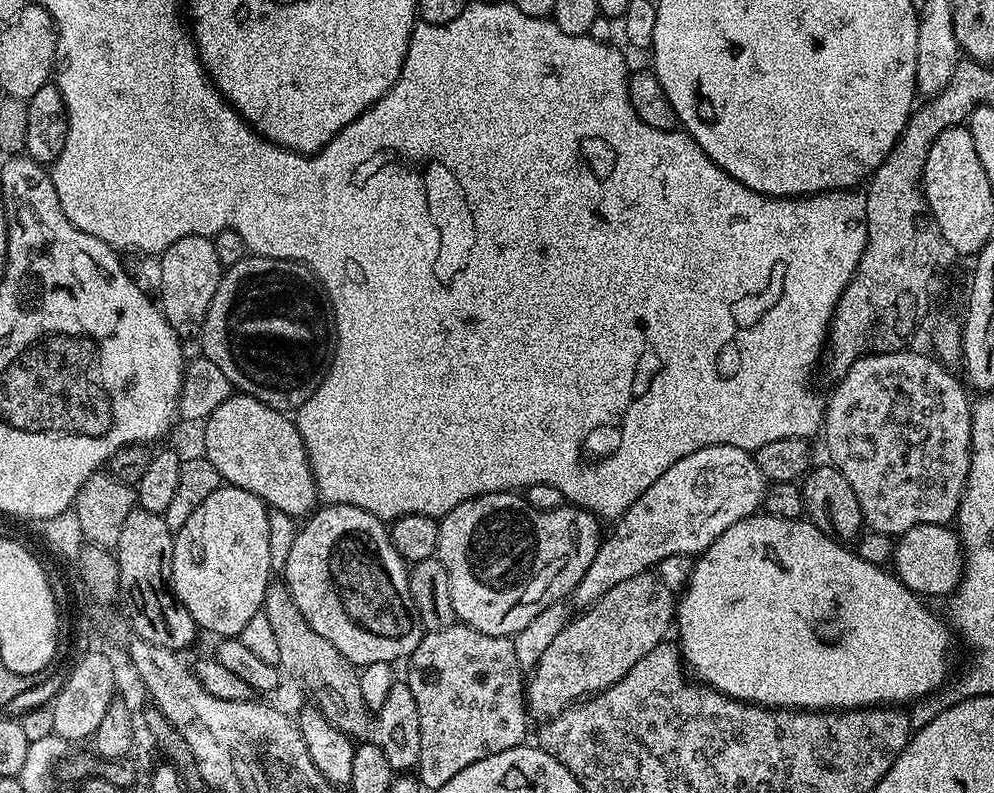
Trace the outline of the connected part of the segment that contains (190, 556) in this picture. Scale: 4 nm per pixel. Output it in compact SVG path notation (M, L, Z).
M221 486L218 490L214 490L214 494L210 494L210 498L206 498L206 502L202 502L202 506L198 506L198 510L194 510L194 514L190 514L186 526L182 526L182 530L175 532L174 554L172 555L172 593L175 594L182 606L186 606L190 618L194 618L197 629L204 631L205 628L206 631L213 632L218 636L217 638L239 637L246 622L250 622L250 618L261 615L266 590L274 576L272 573L272 524L268 521L268 515L270 515L268 505L254 494L241 488Z

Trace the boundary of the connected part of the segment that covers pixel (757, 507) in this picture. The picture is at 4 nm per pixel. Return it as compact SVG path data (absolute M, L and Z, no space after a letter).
M706 446L702 450L694 450L694 454L686 454L646 494L638 497L624 515L611 525L612 533L605 535L600 541L598 554L594 554L594 562L590 562L590 570L578 582L574 600L580 606L593 604L606 590L614 590L618 582L626 582L626 578L634 578L638 574L655 569L662 558L671 556L695 557L705 552L720 536L728 534L730 526L743 522L748 516L755 516L761 511L766 481L758 470L753 453L742 450L738 446Z

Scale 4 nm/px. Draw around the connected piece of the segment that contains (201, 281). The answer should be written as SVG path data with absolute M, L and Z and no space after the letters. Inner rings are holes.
M187 236L178 238L159 257L160 260L160 296L158 303L166 322L181 338L195 337L204 325L206 310L218 290L222 275L222 265L216 253L215 243L207 236Z

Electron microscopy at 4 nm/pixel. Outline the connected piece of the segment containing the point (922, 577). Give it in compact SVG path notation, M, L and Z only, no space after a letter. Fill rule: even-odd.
M943 524L915 525L900 534L890 564L894 575L921 598L949 597L964 579L964 549L959 535Z

